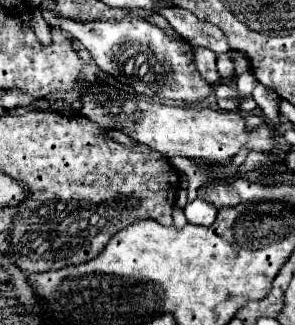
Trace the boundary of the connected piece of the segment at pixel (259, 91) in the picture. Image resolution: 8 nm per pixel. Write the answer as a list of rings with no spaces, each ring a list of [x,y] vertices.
[[[258,83],[255,87],[252,98],[256,101],[264,116],[275,125],[279,126],[279,96],[271,89],[265,87],[261,83]]]

